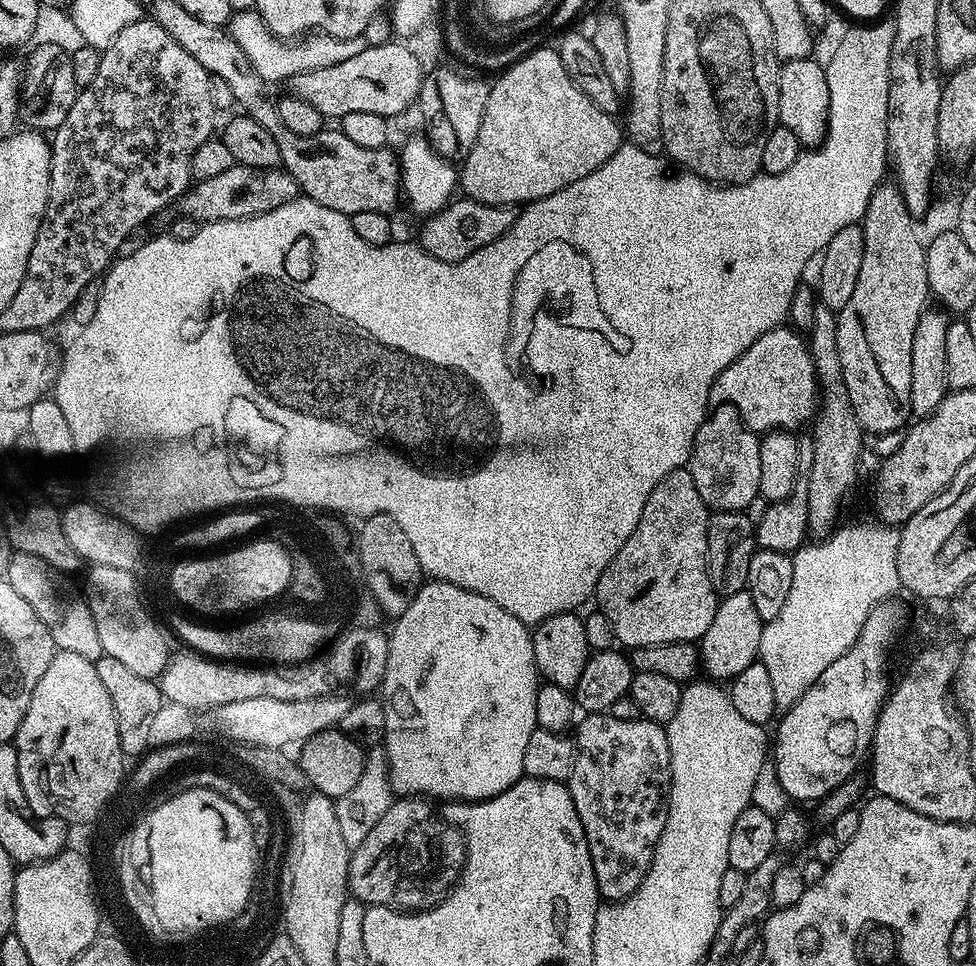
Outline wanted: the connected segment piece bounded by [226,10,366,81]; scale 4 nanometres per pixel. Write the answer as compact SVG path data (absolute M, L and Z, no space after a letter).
M255 10L233 11L232 19L226 25L226 31L242 50L242 54L246 54L246 58L257 70L263 69L263 64L267 60L272 60L272 65L268 68L268 76L272 80L281 79L280 81L293 76L294 73L305 68L321 68L327 64L346 62L346 58L354 58L354 54L358 54L366 47L365 41L360 38L355 40L335 40L332 36L312 34L307 38L301 39L299 42L289 43L292 45L285 52L280 52L280 44L282 44L281 37L275 36L268 29Z

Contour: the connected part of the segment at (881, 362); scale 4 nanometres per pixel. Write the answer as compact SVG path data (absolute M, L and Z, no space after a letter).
M880 183L866 206L862 221L862 270L858 270L858 282L850 302L839 309L836 317L838 356L848 401L861 429L868 434L899 433L912 416L910 356L918 322L930 301L926 244L920 241L916 224L896 183Z

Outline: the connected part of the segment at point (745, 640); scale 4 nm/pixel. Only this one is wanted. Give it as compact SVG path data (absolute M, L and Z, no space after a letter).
M748 591L730 594L717 603L714 622L710 622L710 630L698 642L698 656L702 668L709 672L716 682L731 682L736 679L746 666L757 663L760 655L760 639L766 621L758 618L758 609L754 606L754 598Z

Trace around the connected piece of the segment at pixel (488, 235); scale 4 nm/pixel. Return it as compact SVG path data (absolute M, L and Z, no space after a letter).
M456 198L440 212L427 217L425 224L428 225L421 230L418 244L425 252L442 262L462 262L470 258L470 254L482 250L482 246L490 246L490 242L506 234L517 215L517 209L512 206L479 204L476 200Z

